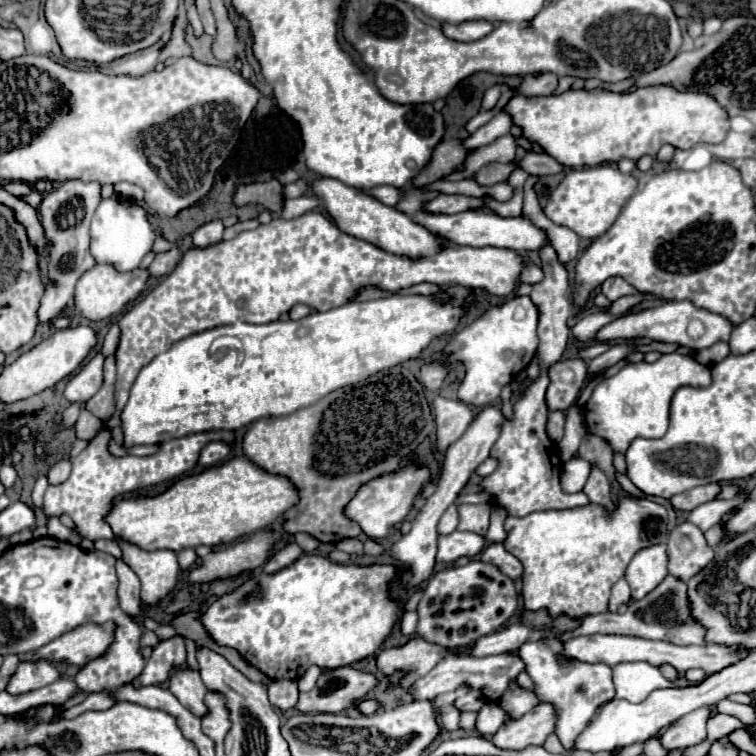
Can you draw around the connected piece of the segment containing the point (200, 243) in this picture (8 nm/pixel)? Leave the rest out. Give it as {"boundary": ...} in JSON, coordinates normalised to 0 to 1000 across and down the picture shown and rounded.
{"boundary":[[[291,290],[278,292],[278,295],[262,300],[262,303],[254,308],[257,327],[278,327],[278,324],[294,319],[294,308],[296,308],[294,292],[291,292]]]}

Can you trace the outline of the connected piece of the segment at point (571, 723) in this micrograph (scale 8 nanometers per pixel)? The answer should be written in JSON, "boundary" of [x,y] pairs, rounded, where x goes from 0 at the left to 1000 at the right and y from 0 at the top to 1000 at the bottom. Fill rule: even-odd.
{"boundary":[[[693,808],[690,824],[704,827],[704,829],[730,829],[728,843],[714,845],[714,848],[701,848],[693,851],[685,864],[696,877],[696,890],[706,898],[709,906],[709,919],[714,927],[733,930],[735,935],[735,972],[741,983],[746,985],[749,993],[759,991],[762,975],[772,967],[772,962],[780,956],[786,948],[786,940],[791,933],[807,927],[812,922],[812,906],[810,906],[810,885],[799,877],[778,880],[778,877],[765,877],[765,874],[746,874],[743,872],[743,848],[735,843],[743,835],[754,835],[765,827],[765,819],[754,819],[749,813],[741,813],[735,819],[728,819],[722,808]]]}

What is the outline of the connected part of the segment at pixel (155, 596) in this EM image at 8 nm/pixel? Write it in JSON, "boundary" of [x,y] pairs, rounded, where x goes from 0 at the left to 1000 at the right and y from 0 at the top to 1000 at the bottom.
{"boundary":[[[153,713],[164,729],[164,745],[185,763],[188,771],[188,798],[196,803],[206,803],[217,795],[235,771],[238,750],[230,729],[188,729],[180,721],[169,721],[161,713]]]}

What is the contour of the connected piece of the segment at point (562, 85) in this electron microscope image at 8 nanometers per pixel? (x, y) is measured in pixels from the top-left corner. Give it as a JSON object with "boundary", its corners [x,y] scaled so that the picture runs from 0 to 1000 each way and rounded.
{"boundary":[[[747,101],[739,104],[735,122],[743,123],[751,118],[771,116],[772,110],[774,110],[774,106],[771,104],[761,103],[757,101]]]}

